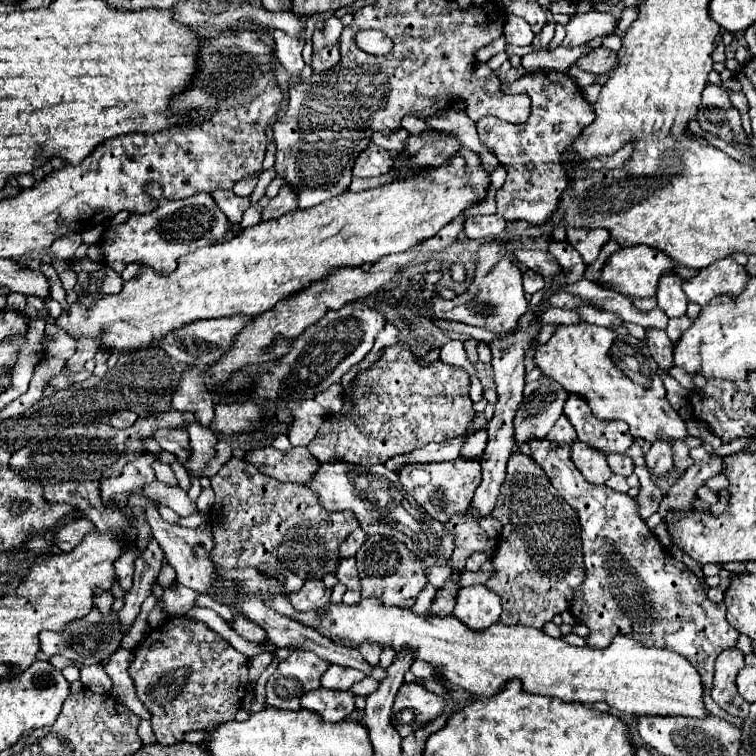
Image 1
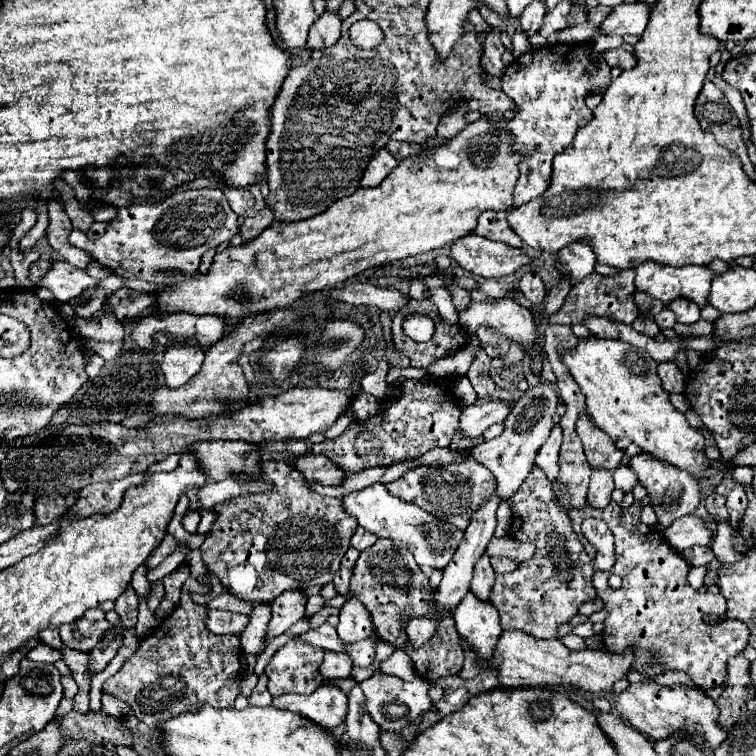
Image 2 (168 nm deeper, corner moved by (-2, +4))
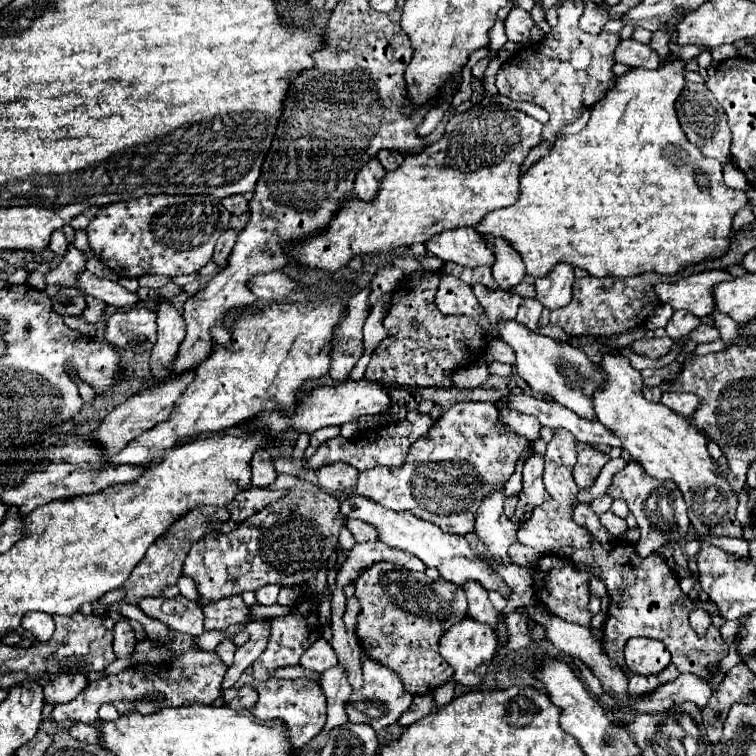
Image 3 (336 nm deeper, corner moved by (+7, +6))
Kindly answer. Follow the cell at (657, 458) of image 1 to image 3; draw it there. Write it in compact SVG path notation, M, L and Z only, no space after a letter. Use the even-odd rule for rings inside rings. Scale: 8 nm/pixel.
M631 460L623 470L619 470L613 476L613 482L605 490L605 494L609 494L611 498L625 500L629 506L629 512L635 516L639 530L641 530L641 538L635 544L635 552L639 556L655 554L663 544L667 544L671 540L679 542L687 536L691 522L687 518L687 506L685 506L685 500L683 500L683 494L679 492L679 488L675 488L675 484L671 484L671 482L651 478L643 470L643 466L639 466L637 462Z

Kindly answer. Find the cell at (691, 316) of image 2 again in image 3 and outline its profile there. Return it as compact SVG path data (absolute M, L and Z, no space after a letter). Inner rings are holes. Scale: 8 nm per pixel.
M675 310L673 318L669 320L667 324L667 336L673 340L673 342L679 342L679 340L689 340L689 334L701 324L699 318L683 312L683 310Z

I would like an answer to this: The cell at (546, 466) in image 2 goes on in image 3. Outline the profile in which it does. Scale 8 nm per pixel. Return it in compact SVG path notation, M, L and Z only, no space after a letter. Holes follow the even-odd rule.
M531 454L523 466L523 490L519 492L519 504L511 522L521 526L531 516L531 512L549 498L551 496L547 496L543 486L543 456Z

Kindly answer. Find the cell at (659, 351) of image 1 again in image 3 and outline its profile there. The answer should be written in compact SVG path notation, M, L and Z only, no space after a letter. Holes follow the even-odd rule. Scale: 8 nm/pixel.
M665 392L663 398L661 398L661 402L667 408L671 408L673 412L677 412L679 416L685 416L689 420L693 420L695 410L703 404L699 400L699 396L695 396L695 394L679 394L679 392Z

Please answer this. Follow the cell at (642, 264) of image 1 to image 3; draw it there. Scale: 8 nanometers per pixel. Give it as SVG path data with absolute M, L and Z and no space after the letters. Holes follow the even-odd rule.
M711 270L701 274L691 274L675 284L657 284L655 294L663 304L671 304L675 310L687 310L697 318L711 316L715 310L713 288L719 282L733 280L735 276L725 270Z

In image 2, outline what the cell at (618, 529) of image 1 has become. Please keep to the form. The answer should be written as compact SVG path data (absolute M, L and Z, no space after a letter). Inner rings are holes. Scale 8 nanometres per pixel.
M610 502L606 508L592 508L586 504L584 508L572 508L568 512L574 522L574 530L580 534L580 542L584 544L590 558L596 556L596 550L580 532L582 520L604 520L616 538L614 566L608 572L598 570L592 576L596 598L600 598L604 602L604 610L610 612L604 620L602 632L604 648L610 652L620 652L624 646L630 646L636 640L636 646L640 646L636 670L646 678L654 678L666 670L684 670L696 686L716 688L726 680L726 660L746 648L750 630L740 620L720 620L718 624L710 624L706 620L710 614L724 616L726 598L722 598L722 594L710 592L708 596L694 590L686 578L692 564L686 562L680 552L672 550L664 534L658 534L656 528L646 526L640 520L640 512L640 502L634 502L626 510L622 510L618 502ZM612 574L622 578L620 588L610 588L608 578Z

